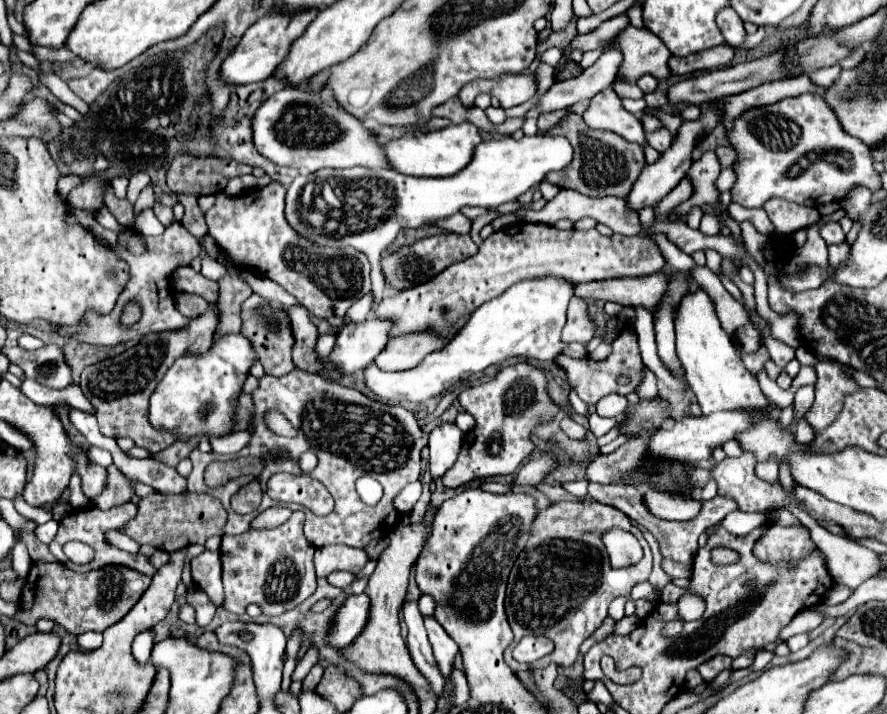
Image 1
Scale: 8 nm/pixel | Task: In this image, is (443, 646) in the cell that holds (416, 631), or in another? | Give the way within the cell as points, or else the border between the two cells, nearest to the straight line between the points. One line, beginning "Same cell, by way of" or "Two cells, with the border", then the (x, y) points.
Two cells, with the border (423, 615), (423, 622), (430, 643), (437, 657), (440, 671), (445, 679), (445, 690)

